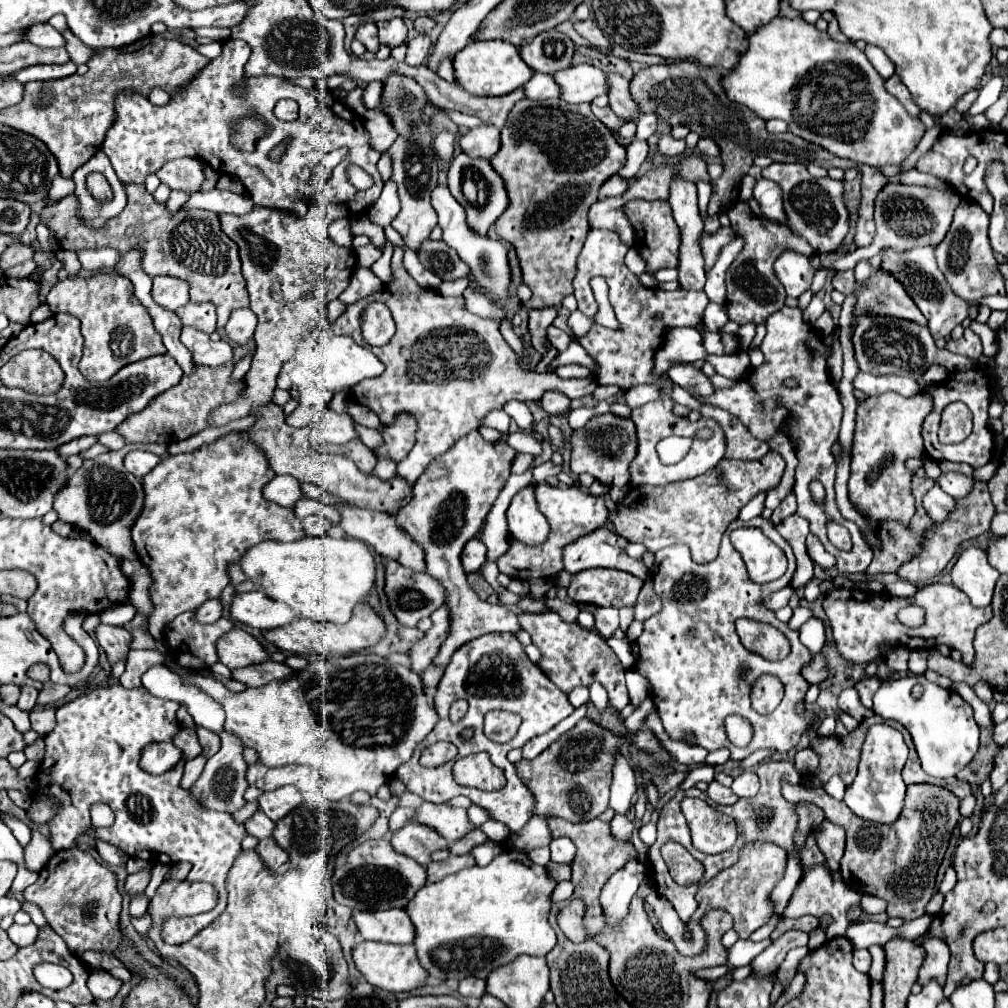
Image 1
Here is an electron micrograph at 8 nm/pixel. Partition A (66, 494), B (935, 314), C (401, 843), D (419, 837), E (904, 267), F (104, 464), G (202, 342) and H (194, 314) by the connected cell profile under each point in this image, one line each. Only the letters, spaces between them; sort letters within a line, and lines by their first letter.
A F
B E
C D
G
H

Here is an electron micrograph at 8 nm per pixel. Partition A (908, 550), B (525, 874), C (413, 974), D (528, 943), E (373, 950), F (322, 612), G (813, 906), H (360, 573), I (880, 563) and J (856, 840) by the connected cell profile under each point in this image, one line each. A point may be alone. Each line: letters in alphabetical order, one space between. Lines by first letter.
A I
B D
C E
F H
G
J

